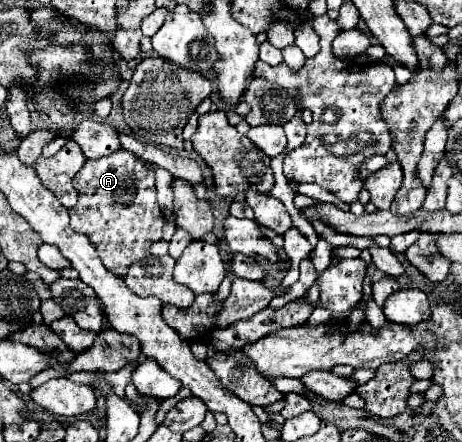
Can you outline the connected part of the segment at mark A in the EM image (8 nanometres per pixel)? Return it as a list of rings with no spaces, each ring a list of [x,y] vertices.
[[[114,151],[108,157],[88,159],[84,167],[74,175],[72,181],[74,189],[78,191],[78,203],[70,209],[70,227],[78,233],[90,237],[96,245],[100,259],[104,261],[106,269],[112,269],[116,275],[124,277],[128,267],[134,261],[144,259],[150,253],[150,245],[162,239],[162,211],[156,203],[156,185],[154,185],[154,171],[148,169],[140,159],[126,151]]]

